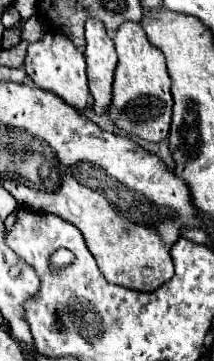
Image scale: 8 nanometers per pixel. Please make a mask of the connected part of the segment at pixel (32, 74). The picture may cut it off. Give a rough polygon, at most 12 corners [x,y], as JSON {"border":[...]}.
{"border":[[64,34],[28,46],[38,88],[84,112],[84,54]]}

